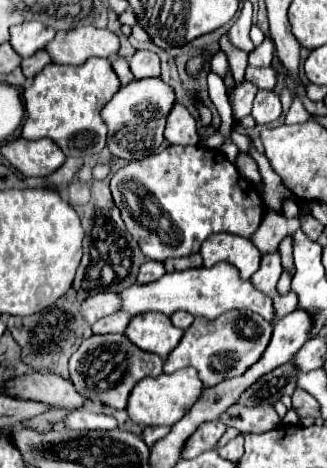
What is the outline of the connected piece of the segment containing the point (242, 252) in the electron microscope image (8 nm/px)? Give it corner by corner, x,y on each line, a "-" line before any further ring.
214,234
206,238
200,254
204,258
204,266
230,262
240,270
242,280
250,280
250,276
258,270
262,258
258,248
248,238
234,234

